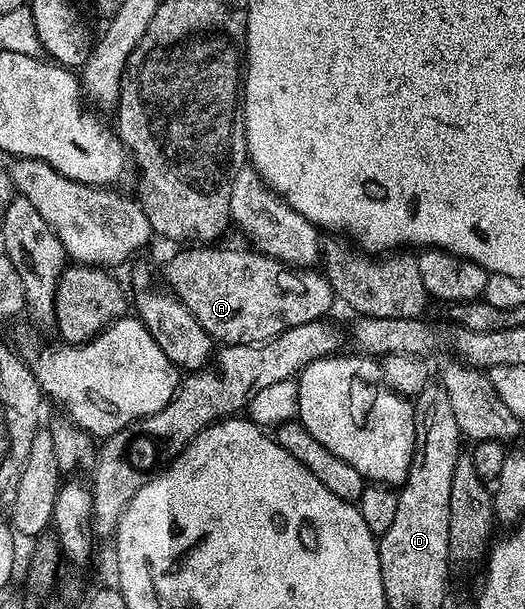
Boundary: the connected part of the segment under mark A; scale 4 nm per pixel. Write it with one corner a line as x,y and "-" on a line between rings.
215,247
180,248
183,250
164,267
163,273
171,292
216,342
259,345
289,331
289,327
326,318
331,304
336,304
331,284
314,268
297,269
250,248
211,248

